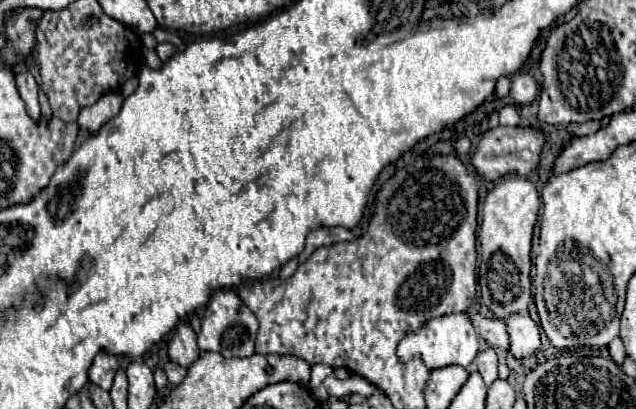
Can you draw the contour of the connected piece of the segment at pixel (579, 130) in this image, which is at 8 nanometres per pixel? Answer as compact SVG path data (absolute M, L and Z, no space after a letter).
M608 118L584 122L584 124L570 124L570 130L572 130L576 136L586 136L586 134L592 134L592 132L596 132L598 128L602 128L606 122L608 122Z

